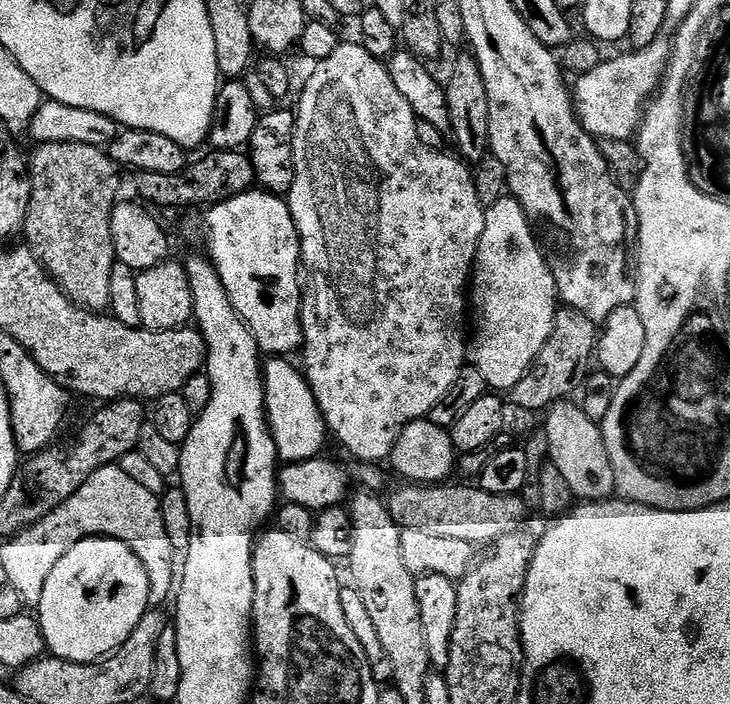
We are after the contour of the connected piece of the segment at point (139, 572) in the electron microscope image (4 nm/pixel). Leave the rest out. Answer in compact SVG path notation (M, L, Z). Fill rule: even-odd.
M91 536L86 538L82 542L70 546L70 550L66 550L66 554L62 554L62 559L58 562L58 566L54 566L54 571L51 572L50 578L46 578L46 586L42 590L42 598L38 605L38 619L40 621L40 629L44 635L45 649L51 655L58 657L59 660L69 660L75 664L95 664L103 660L104 657L112 655L116 649L121 648L126 642L126 638L130 638L130 634L134 634L138 622L142 622L144 615L150 611L149 598L150 578L138 558L138 554L134 554L134 550L130 550L130 546L126 546L126 542L118 542L109 536Z

